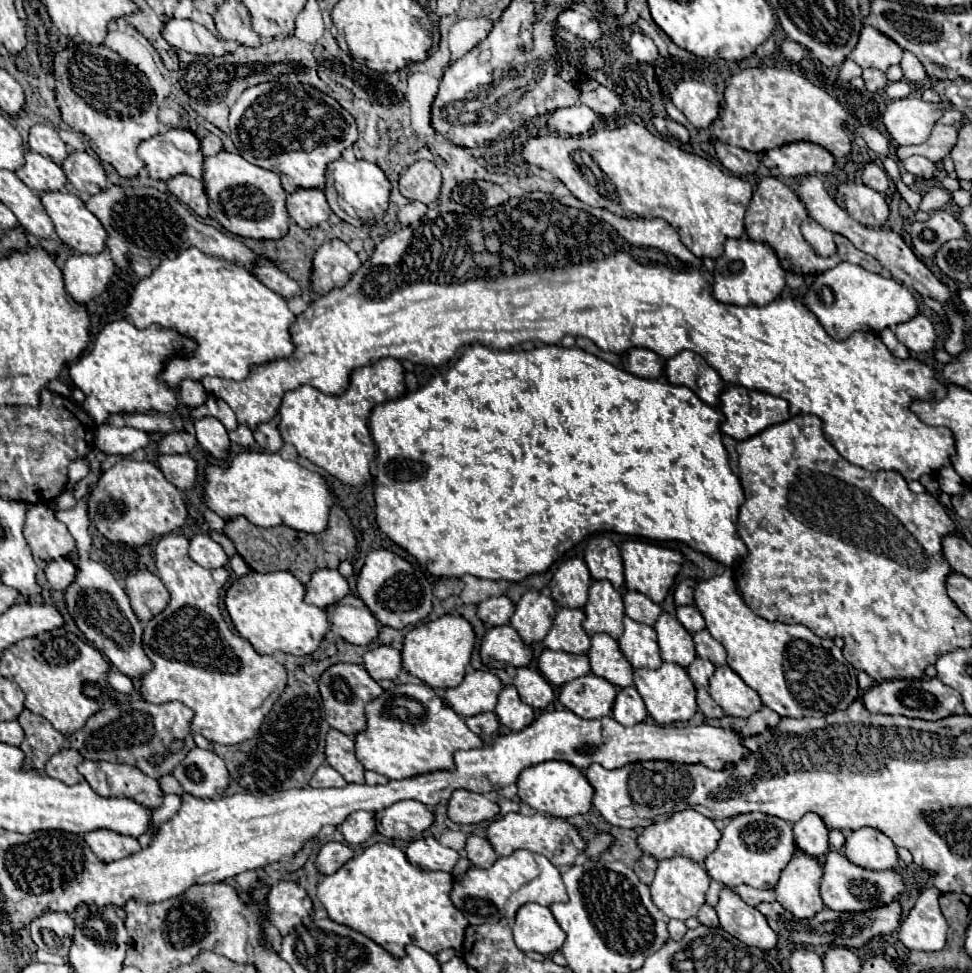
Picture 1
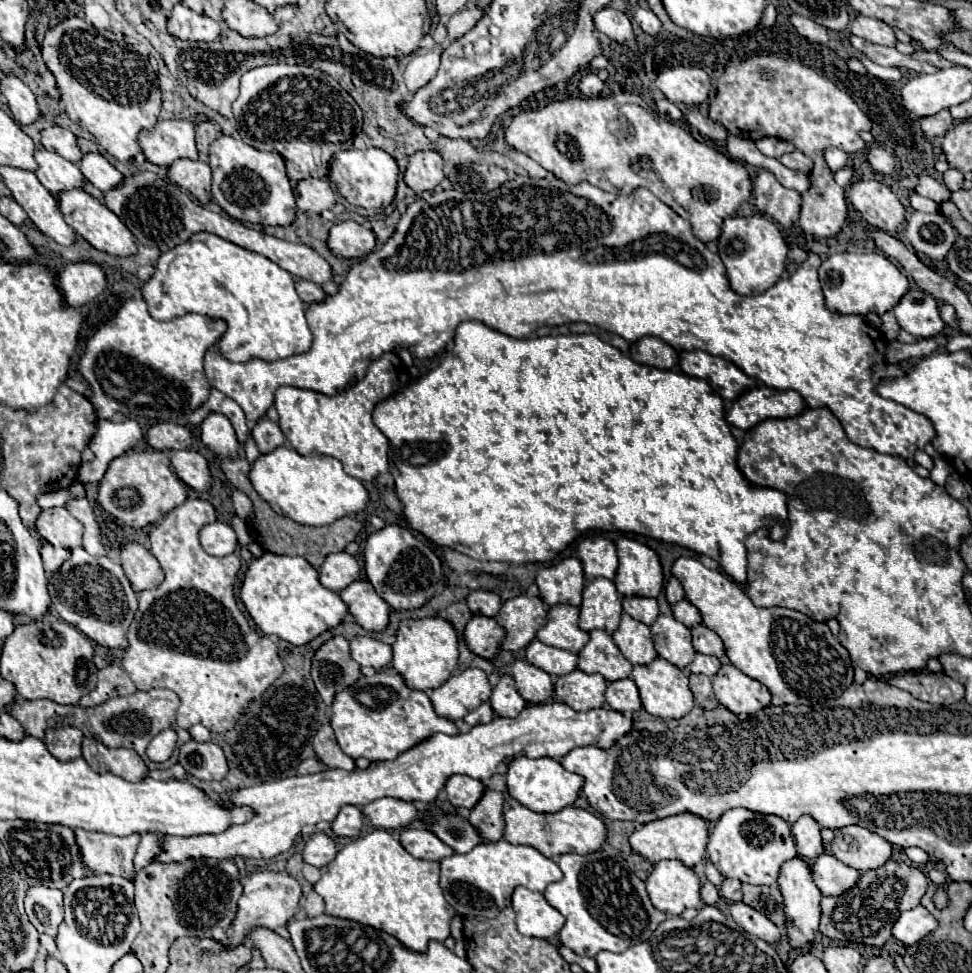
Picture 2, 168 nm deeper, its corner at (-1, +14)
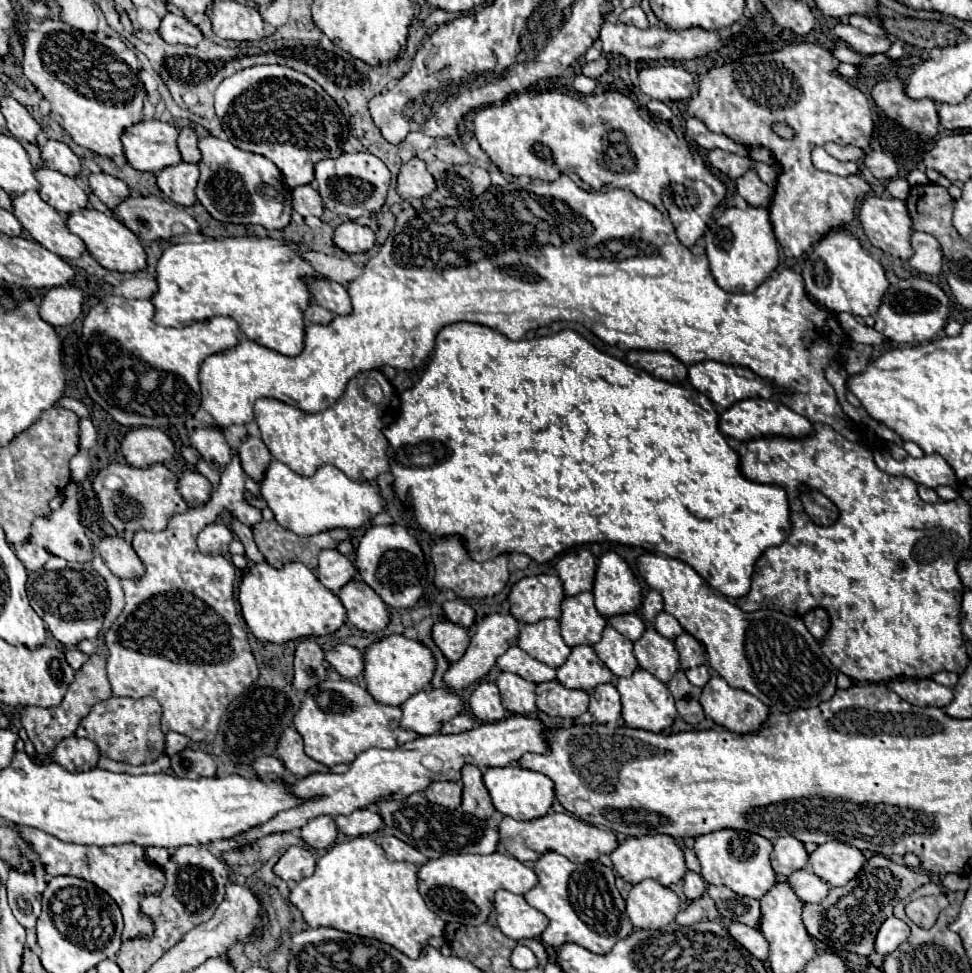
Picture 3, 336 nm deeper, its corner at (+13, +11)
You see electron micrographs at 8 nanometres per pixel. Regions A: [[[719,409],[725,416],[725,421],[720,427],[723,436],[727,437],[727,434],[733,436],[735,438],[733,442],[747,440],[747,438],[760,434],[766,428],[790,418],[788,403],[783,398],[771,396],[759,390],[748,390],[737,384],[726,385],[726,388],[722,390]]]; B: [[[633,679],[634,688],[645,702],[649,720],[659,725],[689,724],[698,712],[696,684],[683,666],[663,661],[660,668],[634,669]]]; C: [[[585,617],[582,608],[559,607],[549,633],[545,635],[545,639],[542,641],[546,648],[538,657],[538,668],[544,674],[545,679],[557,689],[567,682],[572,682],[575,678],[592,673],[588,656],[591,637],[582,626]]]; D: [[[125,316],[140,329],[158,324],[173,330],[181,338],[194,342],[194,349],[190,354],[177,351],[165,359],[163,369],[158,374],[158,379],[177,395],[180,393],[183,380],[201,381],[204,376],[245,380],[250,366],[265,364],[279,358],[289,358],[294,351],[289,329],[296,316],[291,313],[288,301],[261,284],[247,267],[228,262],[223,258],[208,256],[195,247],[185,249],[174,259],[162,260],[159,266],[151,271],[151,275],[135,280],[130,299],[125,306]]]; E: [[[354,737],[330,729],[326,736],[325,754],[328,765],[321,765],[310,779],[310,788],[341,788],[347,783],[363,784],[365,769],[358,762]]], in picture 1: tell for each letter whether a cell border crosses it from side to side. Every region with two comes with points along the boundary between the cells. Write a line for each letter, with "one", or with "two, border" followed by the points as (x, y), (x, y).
A: one
B: one
C: two, border (546, 647), (570, 653), (587, 653)
D: one
E: two, border (328, 765), (330, 764), (347, 782)

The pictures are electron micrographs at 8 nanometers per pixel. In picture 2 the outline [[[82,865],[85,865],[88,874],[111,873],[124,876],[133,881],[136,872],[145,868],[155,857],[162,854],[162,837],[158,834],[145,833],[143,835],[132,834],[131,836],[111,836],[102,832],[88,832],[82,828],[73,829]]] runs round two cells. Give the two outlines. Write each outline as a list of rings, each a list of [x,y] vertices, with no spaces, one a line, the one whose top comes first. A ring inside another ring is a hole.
[[[82,828],[73,829],[82,865],[88,874],[111,873],[135,879],[135,854],[141,835],[111,836],[102,832],[88,832]]]
[[[151,833],[141,835],[141,841],[134,859],[135,871],[142,870],[147,864],[151,864],[151,861],[153,861],[155,857],[162,854],[162,851],[162,837],[158,834]]]

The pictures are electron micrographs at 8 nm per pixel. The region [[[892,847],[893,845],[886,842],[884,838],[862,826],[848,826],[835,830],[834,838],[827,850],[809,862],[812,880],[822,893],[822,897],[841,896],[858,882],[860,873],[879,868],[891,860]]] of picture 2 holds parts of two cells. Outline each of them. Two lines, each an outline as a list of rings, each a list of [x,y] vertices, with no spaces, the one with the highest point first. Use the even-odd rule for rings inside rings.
[[[848,826],[835,830],[827,849],[846,866],[864,873],[891,860],[893,845],[862,826]]]
[[[828,849],[809,862],[812,880],[822,897],[841,896],[859,880],[860,871],[837,860]]]

